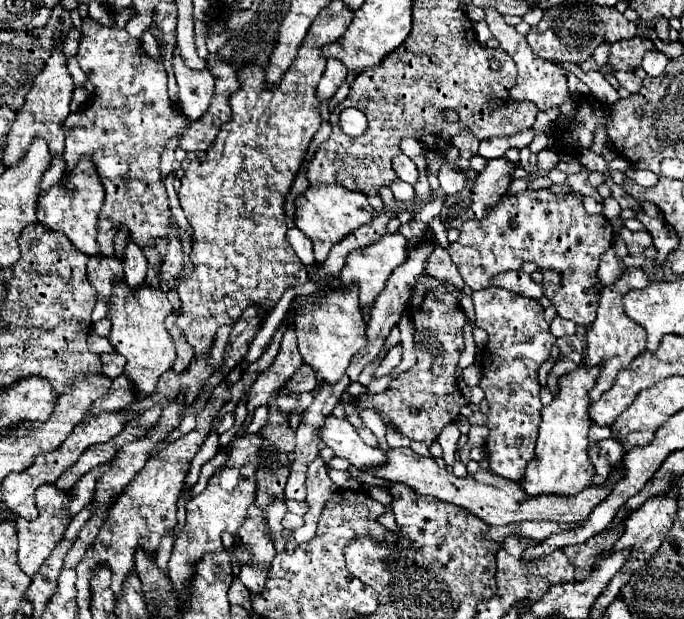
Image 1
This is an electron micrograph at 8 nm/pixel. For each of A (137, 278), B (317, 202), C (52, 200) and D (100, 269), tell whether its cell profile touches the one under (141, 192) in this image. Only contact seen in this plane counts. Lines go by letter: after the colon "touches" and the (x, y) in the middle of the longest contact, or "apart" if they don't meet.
A: touches (136, 244)
B: apart
C: touches (103, 197)
D: touches (106, 255)

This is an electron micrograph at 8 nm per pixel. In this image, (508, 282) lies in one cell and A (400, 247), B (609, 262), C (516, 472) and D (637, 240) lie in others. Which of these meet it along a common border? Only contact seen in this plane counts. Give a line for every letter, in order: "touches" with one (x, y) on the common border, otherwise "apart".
A: apart
B: apart
C: touches (513, 292)
D: apart

